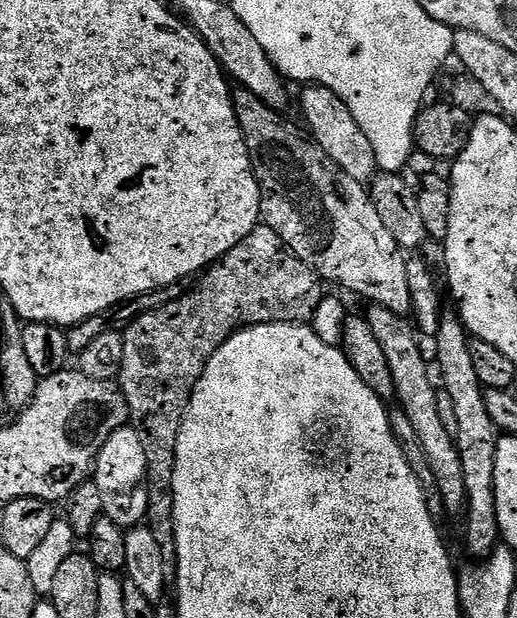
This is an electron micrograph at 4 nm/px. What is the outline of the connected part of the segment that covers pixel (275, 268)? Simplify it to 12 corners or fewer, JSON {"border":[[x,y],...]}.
{"border":[[265,224],[125,327],[116,379],[178,572],[176,440],[239,330],[314,317],[324,283]]}

